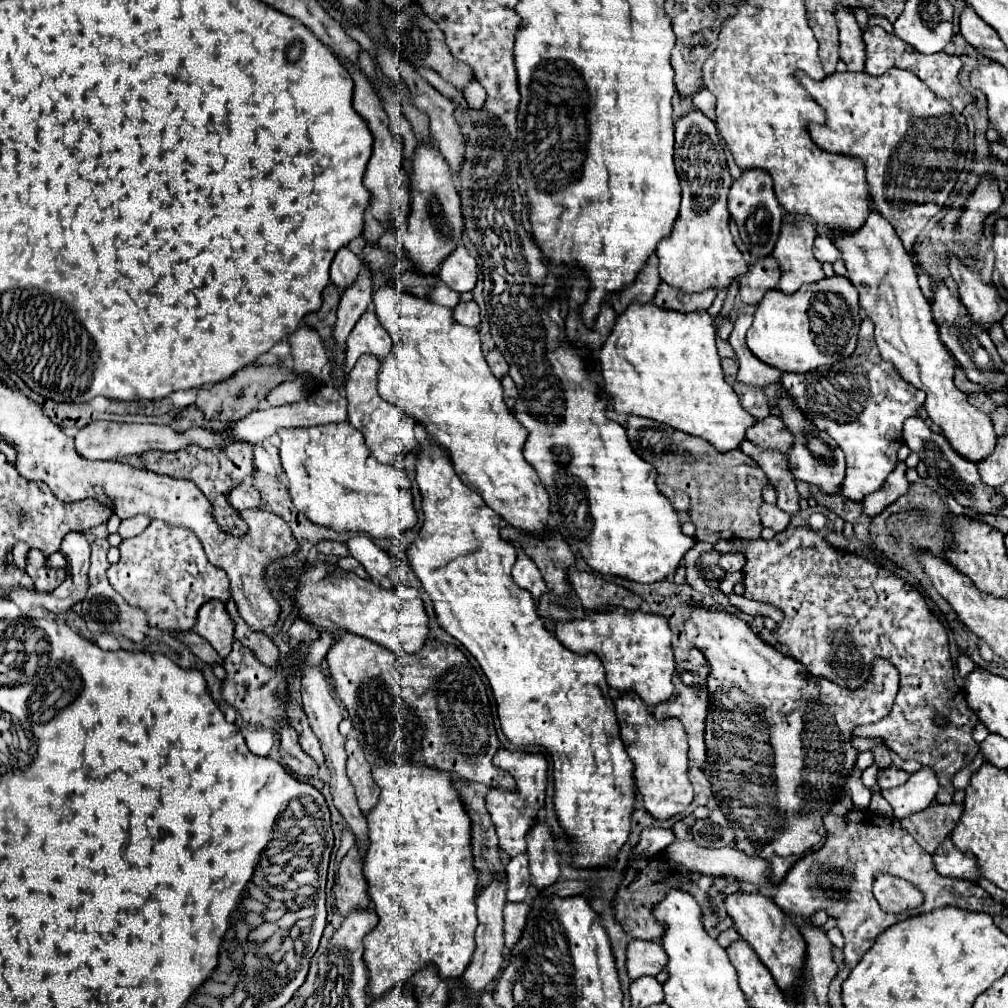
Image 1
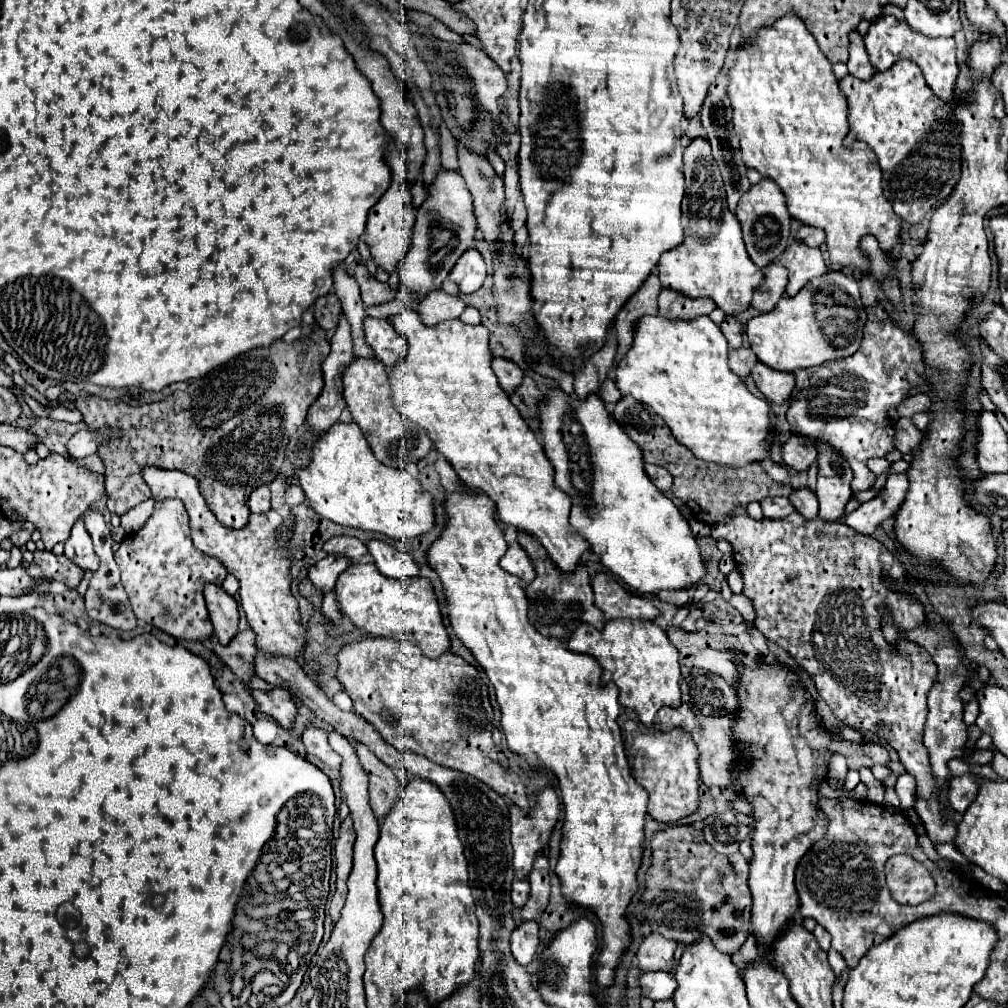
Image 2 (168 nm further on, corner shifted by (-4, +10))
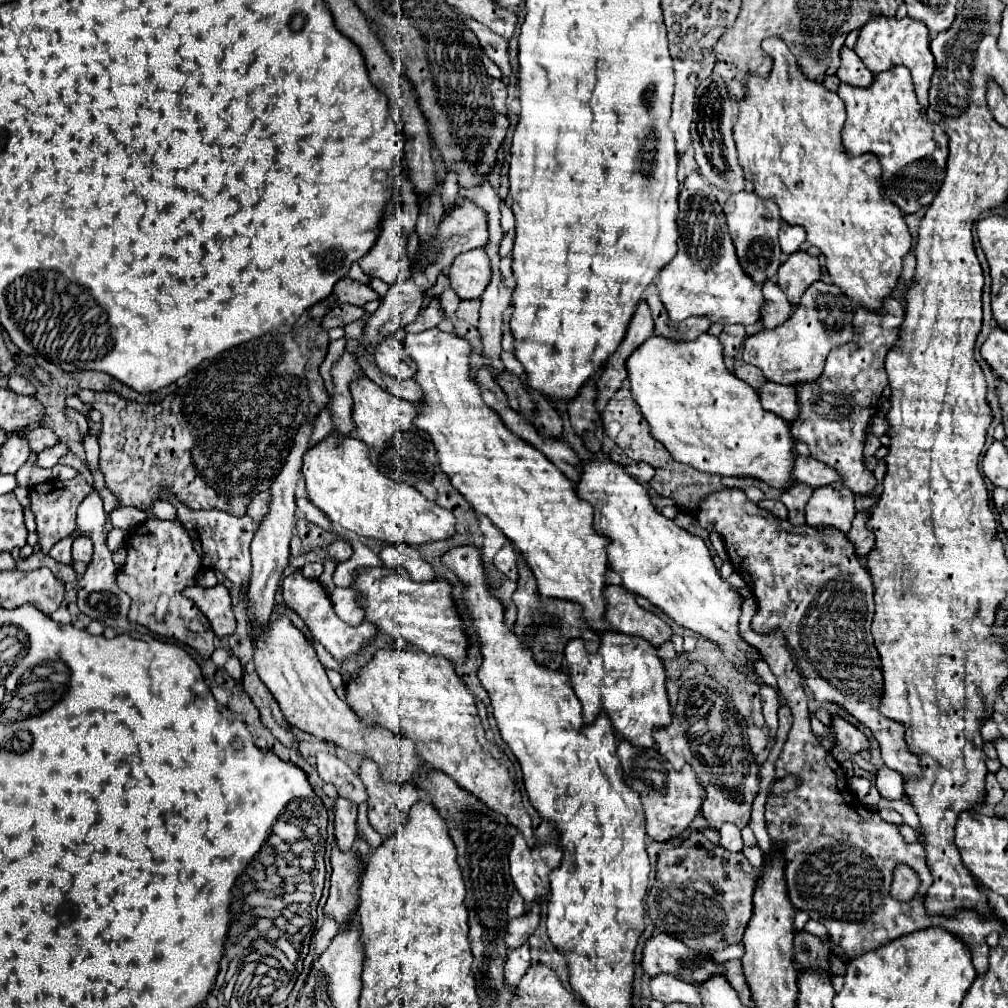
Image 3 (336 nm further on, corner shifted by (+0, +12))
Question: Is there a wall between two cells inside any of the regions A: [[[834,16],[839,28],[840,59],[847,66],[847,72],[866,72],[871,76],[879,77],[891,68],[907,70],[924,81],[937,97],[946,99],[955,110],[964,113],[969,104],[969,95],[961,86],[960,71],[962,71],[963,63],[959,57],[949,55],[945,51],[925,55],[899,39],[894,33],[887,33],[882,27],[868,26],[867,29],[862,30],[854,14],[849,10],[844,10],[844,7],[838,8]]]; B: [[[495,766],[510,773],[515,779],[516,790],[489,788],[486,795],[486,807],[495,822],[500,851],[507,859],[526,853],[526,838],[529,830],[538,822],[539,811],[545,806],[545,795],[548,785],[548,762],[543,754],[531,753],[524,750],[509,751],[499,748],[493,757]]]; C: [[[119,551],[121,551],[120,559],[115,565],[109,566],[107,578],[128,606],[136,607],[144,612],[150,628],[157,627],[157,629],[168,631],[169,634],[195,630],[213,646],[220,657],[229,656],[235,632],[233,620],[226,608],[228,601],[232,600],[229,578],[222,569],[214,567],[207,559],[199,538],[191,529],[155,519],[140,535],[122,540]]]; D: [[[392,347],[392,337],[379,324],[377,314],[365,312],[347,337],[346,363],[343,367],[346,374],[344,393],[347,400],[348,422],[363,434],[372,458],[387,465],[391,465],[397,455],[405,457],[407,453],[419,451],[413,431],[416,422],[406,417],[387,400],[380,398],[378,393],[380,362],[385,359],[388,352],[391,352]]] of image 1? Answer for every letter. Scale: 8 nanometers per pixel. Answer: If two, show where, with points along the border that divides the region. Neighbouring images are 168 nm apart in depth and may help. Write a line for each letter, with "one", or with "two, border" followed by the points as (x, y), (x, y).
A: two, border (864, 30), (861, 33), (865, 46), (864, 71)
B: one
C: two, border (225, 604), (214, 597), (208, 600), (197, 612), (194, 629)
D: two, border (379, 362), (372, 354), (365, 353), (354, 363), (348, 374)

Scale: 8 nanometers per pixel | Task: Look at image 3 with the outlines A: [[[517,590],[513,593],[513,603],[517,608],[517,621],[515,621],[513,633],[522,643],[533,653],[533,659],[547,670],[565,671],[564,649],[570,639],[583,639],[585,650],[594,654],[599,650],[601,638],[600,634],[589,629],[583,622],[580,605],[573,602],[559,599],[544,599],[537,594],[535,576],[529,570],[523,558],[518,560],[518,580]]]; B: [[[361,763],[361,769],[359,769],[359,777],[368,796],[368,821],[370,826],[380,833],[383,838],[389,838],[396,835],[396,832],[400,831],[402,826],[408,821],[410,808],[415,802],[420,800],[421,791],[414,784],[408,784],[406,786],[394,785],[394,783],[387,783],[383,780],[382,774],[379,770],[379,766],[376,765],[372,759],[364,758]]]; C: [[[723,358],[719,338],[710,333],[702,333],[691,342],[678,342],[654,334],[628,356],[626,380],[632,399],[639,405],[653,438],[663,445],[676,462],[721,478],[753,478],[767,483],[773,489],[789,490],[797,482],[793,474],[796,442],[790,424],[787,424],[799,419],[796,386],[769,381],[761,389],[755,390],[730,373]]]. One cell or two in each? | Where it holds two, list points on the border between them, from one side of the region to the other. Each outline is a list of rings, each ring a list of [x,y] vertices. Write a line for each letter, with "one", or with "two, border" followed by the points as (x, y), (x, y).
A: one
B: one
C: two, border (758, 390), (761, 405), (766, 410), (780, 416), (786, 422)

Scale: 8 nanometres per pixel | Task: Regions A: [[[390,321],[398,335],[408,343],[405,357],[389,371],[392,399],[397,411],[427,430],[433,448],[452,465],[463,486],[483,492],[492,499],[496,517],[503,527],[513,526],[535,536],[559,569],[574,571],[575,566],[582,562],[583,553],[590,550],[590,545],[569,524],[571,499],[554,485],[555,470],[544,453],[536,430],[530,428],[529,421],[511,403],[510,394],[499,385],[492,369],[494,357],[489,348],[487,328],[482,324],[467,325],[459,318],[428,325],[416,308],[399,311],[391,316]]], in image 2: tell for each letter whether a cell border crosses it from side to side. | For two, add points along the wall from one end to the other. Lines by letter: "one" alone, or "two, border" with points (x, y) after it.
A: one

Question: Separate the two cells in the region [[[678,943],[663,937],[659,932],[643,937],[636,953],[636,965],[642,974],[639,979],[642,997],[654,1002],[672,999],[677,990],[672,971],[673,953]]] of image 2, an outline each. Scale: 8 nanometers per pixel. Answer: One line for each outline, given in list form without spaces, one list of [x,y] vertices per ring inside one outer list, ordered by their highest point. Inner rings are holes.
[[[659,932],[650,933],[643,937],[636,953],[636,965],[642,972],[663,971],[672,972],[673,953],[678,943],[663,937]]]
[[[642,972],[639,984],[642,997],[652,999],[654,1002],[672,999],[677,990],[672,972]]]

